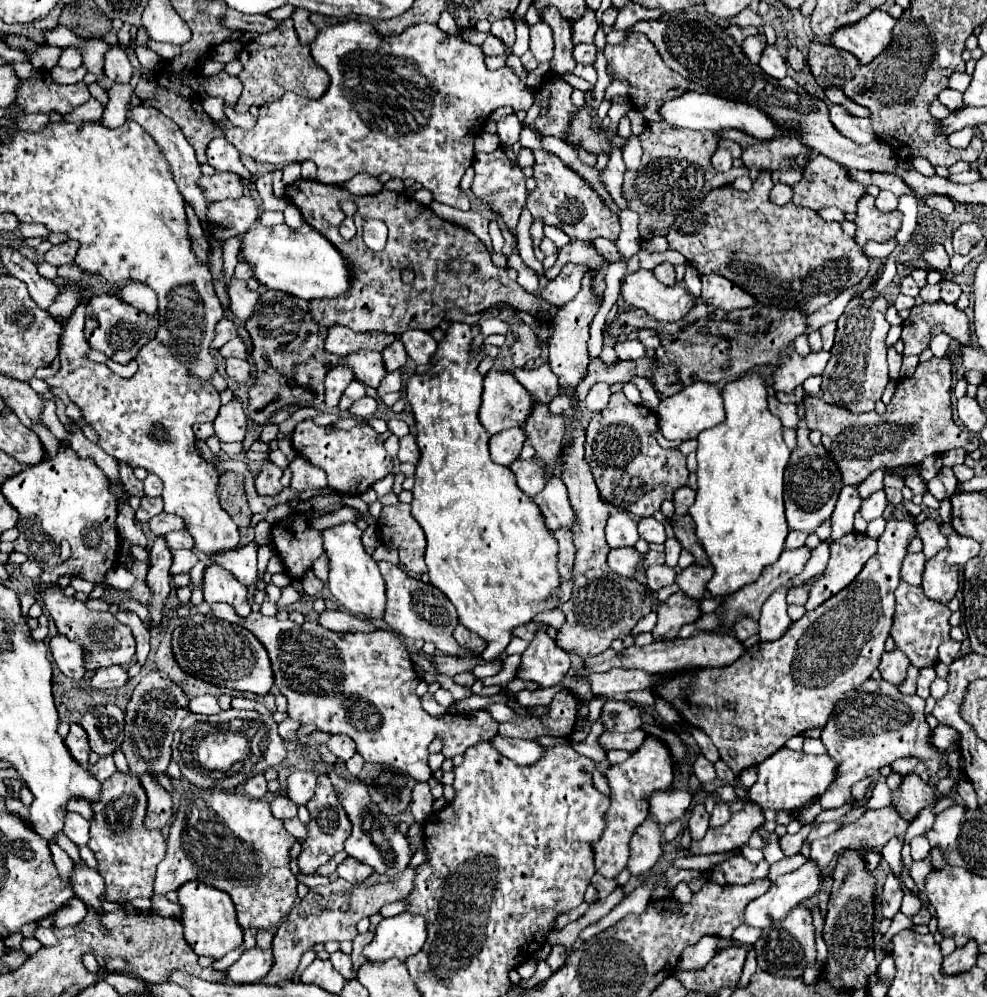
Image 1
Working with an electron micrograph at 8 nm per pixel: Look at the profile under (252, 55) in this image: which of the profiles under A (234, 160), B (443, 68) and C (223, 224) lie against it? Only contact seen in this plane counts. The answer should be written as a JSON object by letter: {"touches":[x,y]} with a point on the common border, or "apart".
{"A":"apart","B":{"touches":[301,95]},"C":"apart"}

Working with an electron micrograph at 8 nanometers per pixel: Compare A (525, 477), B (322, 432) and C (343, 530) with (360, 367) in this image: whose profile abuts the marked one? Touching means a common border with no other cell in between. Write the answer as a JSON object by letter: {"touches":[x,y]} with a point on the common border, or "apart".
{"A":"apart","B":"apart","C":"apart"}

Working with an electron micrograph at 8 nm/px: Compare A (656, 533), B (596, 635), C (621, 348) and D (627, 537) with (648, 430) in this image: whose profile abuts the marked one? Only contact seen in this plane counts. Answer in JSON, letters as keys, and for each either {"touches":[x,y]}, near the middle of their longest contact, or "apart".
{"A":{"touches":[644,516]},"B":{"touches":[592,474]},"C":"apart","D":{"touches":[627,513]}}

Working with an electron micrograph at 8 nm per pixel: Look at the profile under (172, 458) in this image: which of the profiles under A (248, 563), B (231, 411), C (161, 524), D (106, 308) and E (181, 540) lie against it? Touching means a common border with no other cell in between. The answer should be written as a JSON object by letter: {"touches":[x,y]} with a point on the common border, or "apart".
{"A":{"touches":[224,551]},"B":{"touches":[216,414]},"C":{"touches":[176,515]},"D":{"touches":[84,327]},"E":{"touches":[192,536]}}

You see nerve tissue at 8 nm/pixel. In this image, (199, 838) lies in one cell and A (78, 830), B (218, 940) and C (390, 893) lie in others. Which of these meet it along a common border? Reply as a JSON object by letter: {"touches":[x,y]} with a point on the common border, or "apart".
{"A":"apart","B":{"touches":[217,889]},"C":{"touches":[288,912]}}

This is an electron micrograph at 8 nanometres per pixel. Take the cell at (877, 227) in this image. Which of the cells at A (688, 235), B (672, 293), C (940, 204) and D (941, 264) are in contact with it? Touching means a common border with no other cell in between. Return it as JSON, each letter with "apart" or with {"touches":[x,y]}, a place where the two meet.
{"A":{"touches":[857,243]},"B":"apart","C":"apart","D":"apart"}

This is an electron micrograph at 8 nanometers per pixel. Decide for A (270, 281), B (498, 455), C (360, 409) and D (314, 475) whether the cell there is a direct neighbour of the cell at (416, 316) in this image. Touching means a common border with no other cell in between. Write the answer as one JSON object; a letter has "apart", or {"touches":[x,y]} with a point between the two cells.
{"A":{"touches":[344,257]},"B":"apart","C":"apart","D":"apart"}

